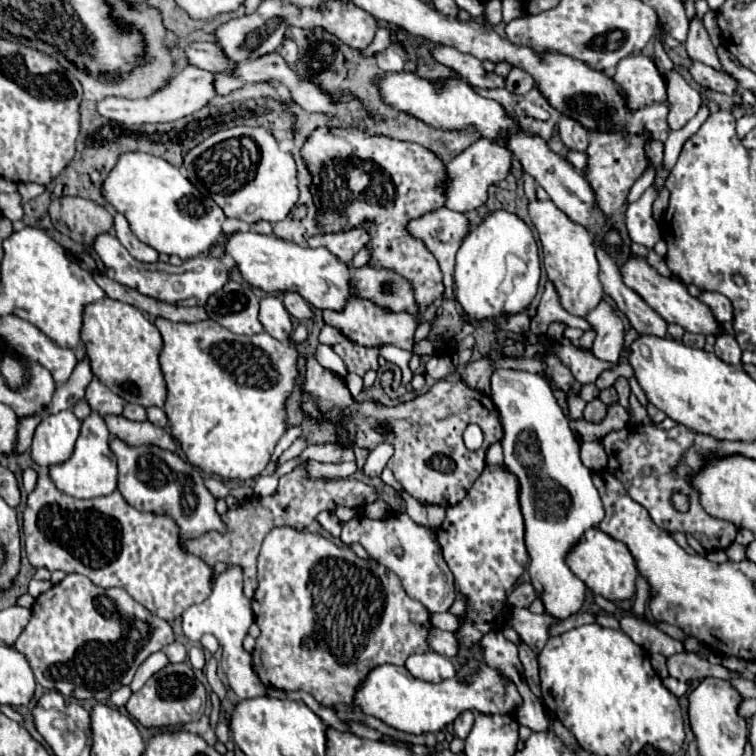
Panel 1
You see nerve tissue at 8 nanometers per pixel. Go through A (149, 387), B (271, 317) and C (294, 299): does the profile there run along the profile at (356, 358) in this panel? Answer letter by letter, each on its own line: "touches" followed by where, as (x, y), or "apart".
A: apart
B: apart
C: apart

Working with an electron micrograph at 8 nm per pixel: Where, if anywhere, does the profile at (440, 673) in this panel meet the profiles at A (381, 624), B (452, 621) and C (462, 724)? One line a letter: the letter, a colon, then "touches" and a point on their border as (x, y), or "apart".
A: touches (416, 653)
B: apart
C: apart

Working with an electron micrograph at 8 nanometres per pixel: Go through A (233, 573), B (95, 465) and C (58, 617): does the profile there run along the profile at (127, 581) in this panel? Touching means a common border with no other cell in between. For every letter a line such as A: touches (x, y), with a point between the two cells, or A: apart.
A: touches (198, 603)
B: touches (73, 495)
C: touches (122, 589)

